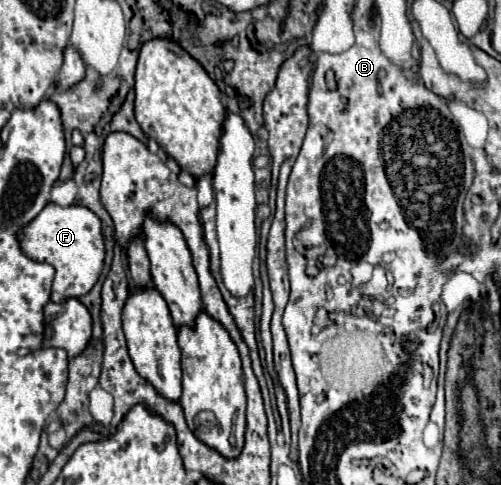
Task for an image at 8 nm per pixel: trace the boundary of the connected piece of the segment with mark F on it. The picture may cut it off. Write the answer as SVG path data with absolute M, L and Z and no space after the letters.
M48 203L42 213L20 231L20 245L24 253L34 261L50 263L56 269L52 301L64 301L68 297L86 295L98 281L104 267L104 239L100 219L82 205L60 207Z

